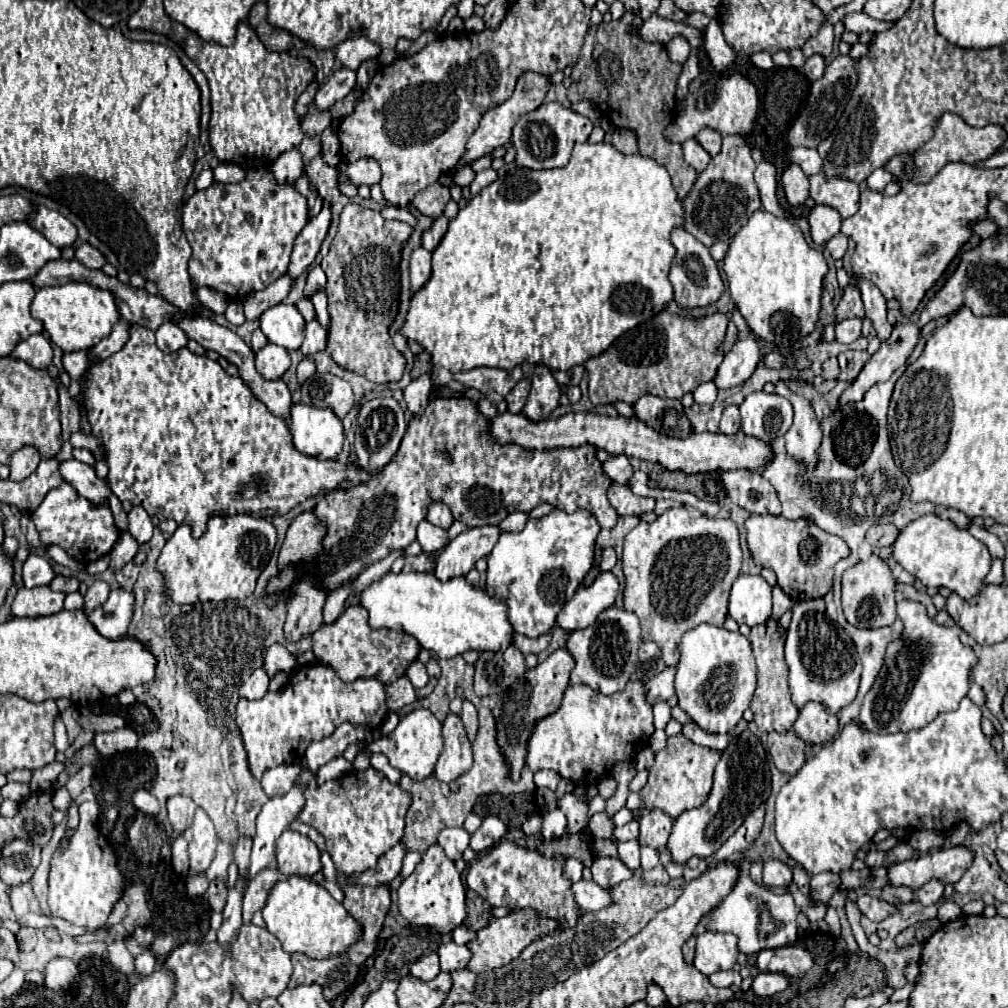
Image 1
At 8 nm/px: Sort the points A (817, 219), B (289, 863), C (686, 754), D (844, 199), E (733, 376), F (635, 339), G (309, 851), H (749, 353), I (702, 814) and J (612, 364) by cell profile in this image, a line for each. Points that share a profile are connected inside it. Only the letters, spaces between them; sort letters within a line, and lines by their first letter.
A
B G
C
D
E H
F J
I

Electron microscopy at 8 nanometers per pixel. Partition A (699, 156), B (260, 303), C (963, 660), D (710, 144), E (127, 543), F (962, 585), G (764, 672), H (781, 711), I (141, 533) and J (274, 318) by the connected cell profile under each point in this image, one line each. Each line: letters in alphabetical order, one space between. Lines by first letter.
A
B
C
D
E
F
G H
I
J

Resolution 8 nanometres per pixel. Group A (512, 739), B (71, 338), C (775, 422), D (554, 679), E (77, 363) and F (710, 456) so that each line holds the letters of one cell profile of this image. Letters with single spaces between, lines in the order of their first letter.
A D
B
C
E
F

